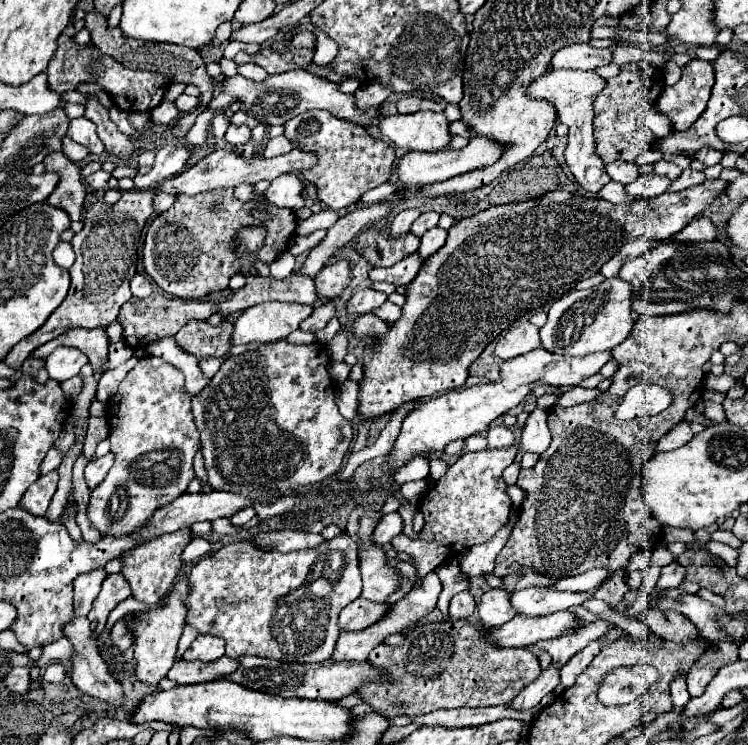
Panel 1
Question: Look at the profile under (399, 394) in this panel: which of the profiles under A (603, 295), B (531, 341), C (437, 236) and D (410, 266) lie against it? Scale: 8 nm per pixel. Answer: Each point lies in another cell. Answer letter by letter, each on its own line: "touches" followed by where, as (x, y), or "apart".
A: touches (562, 296)
B: touches (507, 329)
C: touches (440, 247)
D: touches (416, 273)

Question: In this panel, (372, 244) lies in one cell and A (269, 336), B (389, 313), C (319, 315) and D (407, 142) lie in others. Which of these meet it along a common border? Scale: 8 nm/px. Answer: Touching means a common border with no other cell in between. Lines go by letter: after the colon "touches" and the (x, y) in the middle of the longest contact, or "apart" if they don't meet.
A: apart
B: apart
C: apart
D: apart

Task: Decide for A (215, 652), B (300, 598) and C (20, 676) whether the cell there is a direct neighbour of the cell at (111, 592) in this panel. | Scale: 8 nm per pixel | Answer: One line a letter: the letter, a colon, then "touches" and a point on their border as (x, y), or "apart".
A: apart
B: apart
C: apart

